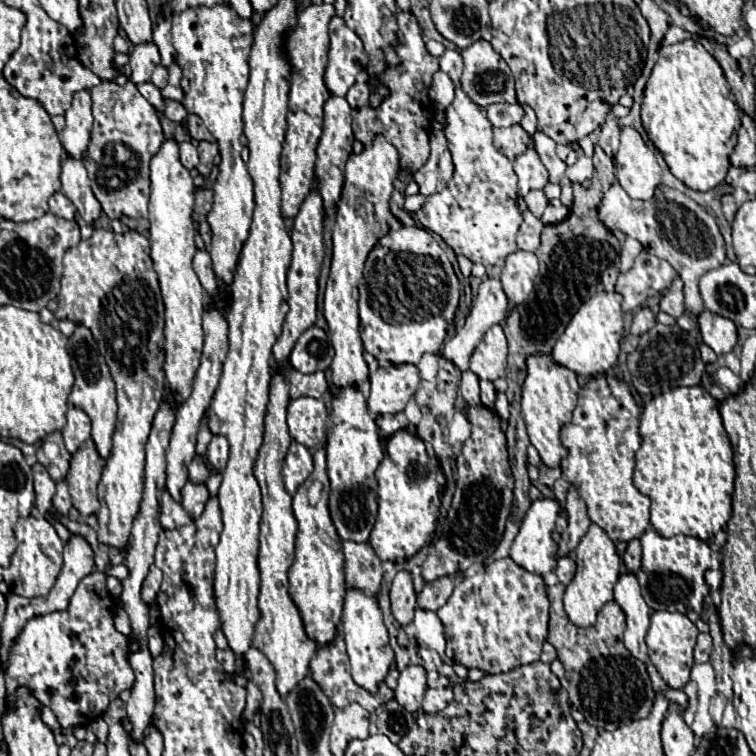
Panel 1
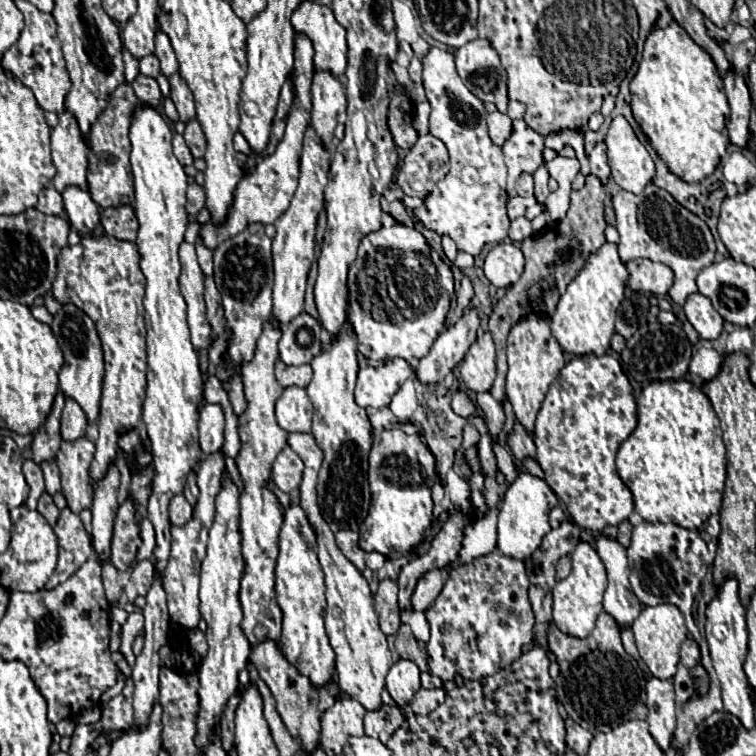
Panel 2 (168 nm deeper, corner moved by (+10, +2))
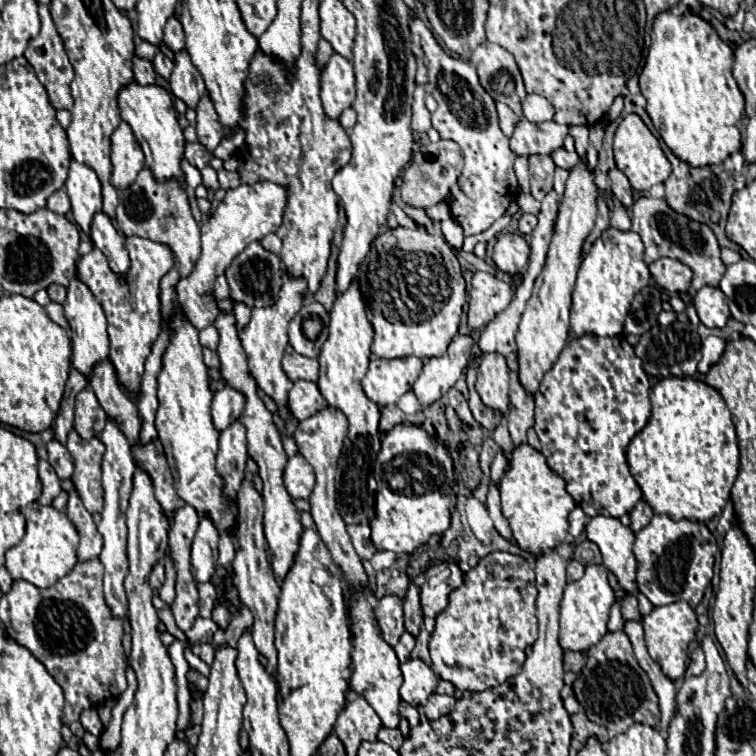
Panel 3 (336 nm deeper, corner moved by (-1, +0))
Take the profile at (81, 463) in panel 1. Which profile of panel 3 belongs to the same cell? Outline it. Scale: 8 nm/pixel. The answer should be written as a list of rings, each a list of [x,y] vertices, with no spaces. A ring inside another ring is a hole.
[[[72,430],[66,440],[66,448],[74,460],[72,482],[88,512],[100,512],[104,504],[104,490],[100,482],[100,466],[104,444],[98,438],[84,440]]]

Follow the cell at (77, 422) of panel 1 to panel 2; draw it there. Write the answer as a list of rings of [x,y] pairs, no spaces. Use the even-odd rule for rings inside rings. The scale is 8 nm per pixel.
[[[67,398],[65,400],[65,408],[63,408],[63,416],[61,416],[61,436],[63,440],[77,440],[81,436],[85,436],[87,430],[87,418],[85,412],[81,410],[81,406]]]

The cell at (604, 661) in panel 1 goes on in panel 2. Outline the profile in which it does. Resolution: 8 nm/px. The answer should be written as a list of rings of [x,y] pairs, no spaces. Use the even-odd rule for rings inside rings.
[[[601,612],[593,632],[585,640],[561,632],[551,620],[547,626],[547,644],[561,668],[555,680],[557,700],[579,726],[591,732],[609,732],[627,720],[645,718],[645,678],[637,662],[623,650],[613,616]]]

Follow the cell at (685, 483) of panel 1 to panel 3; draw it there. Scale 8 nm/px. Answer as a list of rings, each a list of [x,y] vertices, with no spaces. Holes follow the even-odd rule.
[[[694,378],[660,380],[650,392],[650,402],[652,402],[652,416],[644,426],[644,430],[640,430],[632,438],[626,450],[630,472],[640,486],[644,500],[652,506],[656,514],[666,514],[672,520],[688,518],[708,522],[710,518],[718,516],[726,506],[730,498],[730,488],[738,476],[740,456],[730,410],[718,390]]]

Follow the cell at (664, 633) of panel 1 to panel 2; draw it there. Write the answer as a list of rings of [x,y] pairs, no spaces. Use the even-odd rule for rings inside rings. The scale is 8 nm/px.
[[[659,604],[659,606],[645,606],[639,614],[639,618],[631,626],[637,642],[639,656],[651,670],[651,674],[659,680],[671,680],[677,672],[679,664],[679,648],[683,640],[687,638],[687,626],[685,618],[681,616],[679,608],[673,604]]]

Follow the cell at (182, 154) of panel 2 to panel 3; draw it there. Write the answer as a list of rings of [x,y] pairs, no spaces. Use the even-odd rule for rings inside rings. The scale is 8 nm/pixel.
[[[194,142],[194,144],[186,144],[186,158],[188,158],[188,162],[192,164],[192,166],[196,166],[198,170],[202,170],[204,166],[208,166],[208,162],[210,162],[210,158],[212,158],[212,154],[200,144],[200,142]]]

